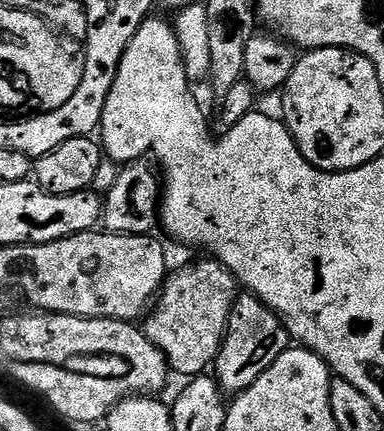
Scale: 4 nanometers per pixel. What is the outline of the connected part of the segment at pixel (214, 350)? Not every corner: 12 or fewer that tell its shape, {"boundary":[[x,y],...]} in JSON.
{"boundary":[[203,258],[168,275],[141,330],[174,375],[219,357],[236,295]]}

